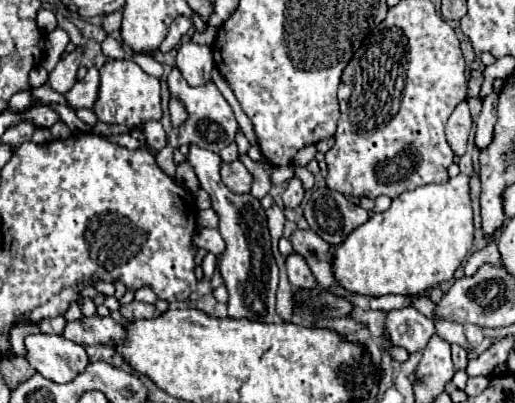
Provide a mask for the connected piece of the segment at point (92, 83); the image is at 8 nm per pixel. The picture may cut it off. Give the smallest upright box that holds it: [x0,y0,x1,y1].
[64,67,100,111]

